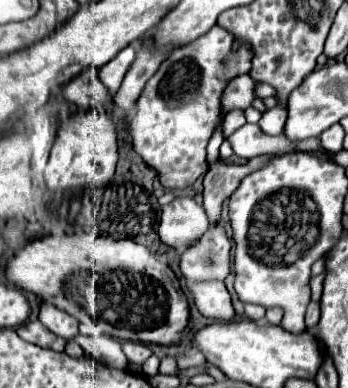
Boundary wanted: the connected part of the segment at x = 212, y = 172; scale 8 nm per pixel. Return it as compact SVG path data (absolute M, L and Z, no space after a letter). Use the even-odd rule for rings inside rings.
M222 128L214 132L210 144L208 144L208 168L204 174L204 210L208 214L210 224L218 224L220 220L220 208L222 202L230 198L230 192L234 192L234 186L240 184L242 176L247 176L250 172L258 170L277 155L264 155L252 158L245 165L230 165L220 160L220 144L224 142L222 138Z

